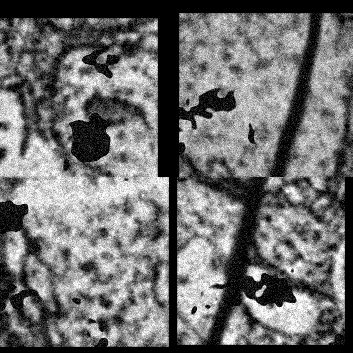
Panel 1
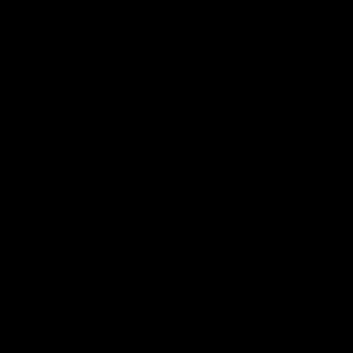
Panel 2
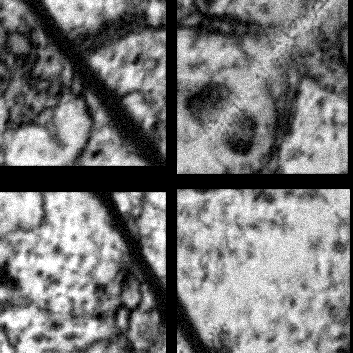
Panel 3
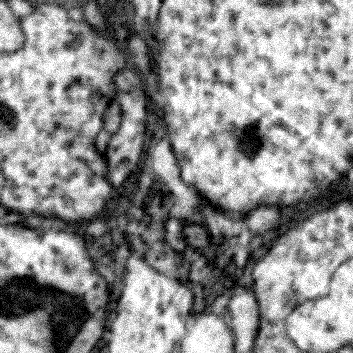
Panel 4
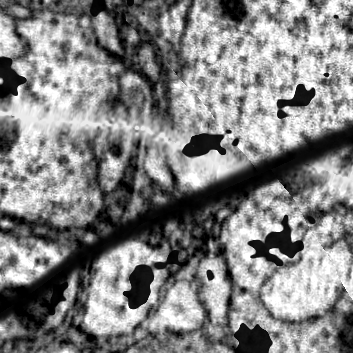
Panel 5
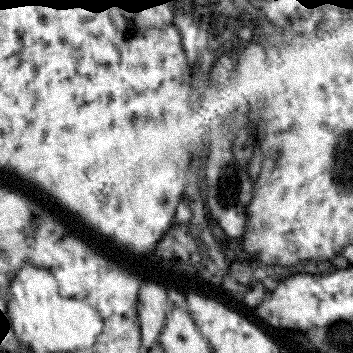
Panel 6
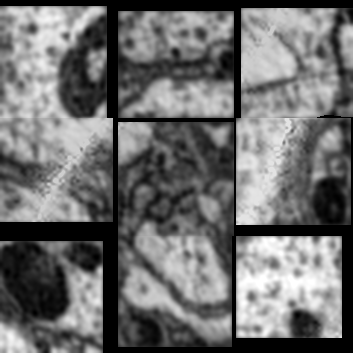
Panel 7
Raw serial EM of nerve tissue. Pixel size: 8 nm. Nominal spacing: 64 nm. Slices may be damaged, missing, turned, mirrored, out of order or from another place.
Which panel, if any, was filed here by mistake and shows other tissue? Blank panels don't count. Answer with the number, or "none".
none

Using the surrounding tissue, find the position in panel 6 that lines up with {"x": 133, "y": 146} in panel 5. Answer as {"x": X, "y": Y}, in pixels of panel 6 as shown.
{"x": 207, "y": 197}

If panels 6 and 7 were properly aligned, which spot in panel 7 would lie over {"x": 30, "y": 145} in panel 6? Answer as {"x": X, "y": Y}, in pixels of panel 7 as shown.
{"x": 243, "y": 282}

